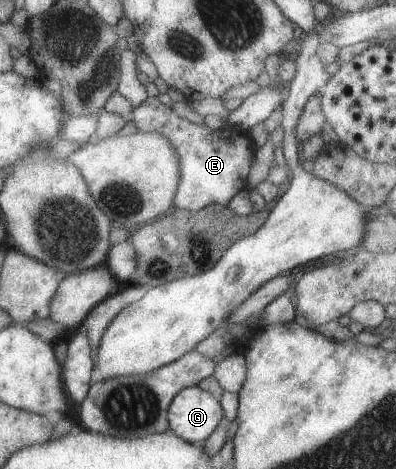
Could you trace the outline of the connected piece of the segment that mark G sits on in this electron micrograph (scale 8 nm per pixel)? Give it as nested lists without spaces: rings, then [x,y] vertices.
[[[200,386],[188,387],[174,399],[171,428],[189,443],[204,444],[224,422],[226,409],[212,392]]]

